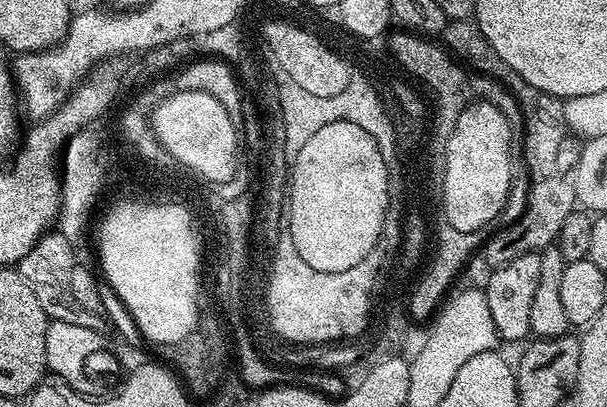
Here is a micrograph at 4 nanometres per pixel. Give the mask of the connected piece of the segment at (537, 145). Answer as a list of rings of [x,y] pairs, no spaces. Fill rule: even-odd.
[[[473,19],[449,21],[446,29],[440,33],[440,40],[463,65],[471,64],[476,71],[499,80],[514,95],[514,100],[522,111],[522,124],[526,127],[526,137],[522,140],[522,156],[526,159],[527,170],[530,171],[529,179],[537,182],[552,174],[552,170],[556,170],[560,146],[568,139],[563,101],[524,82],[524,78],[520,78],[520,74],[516,74],[516,70],[504,63],[496,54],[496,50],[492,50],[492,46],[482,37],[482,31]]]

